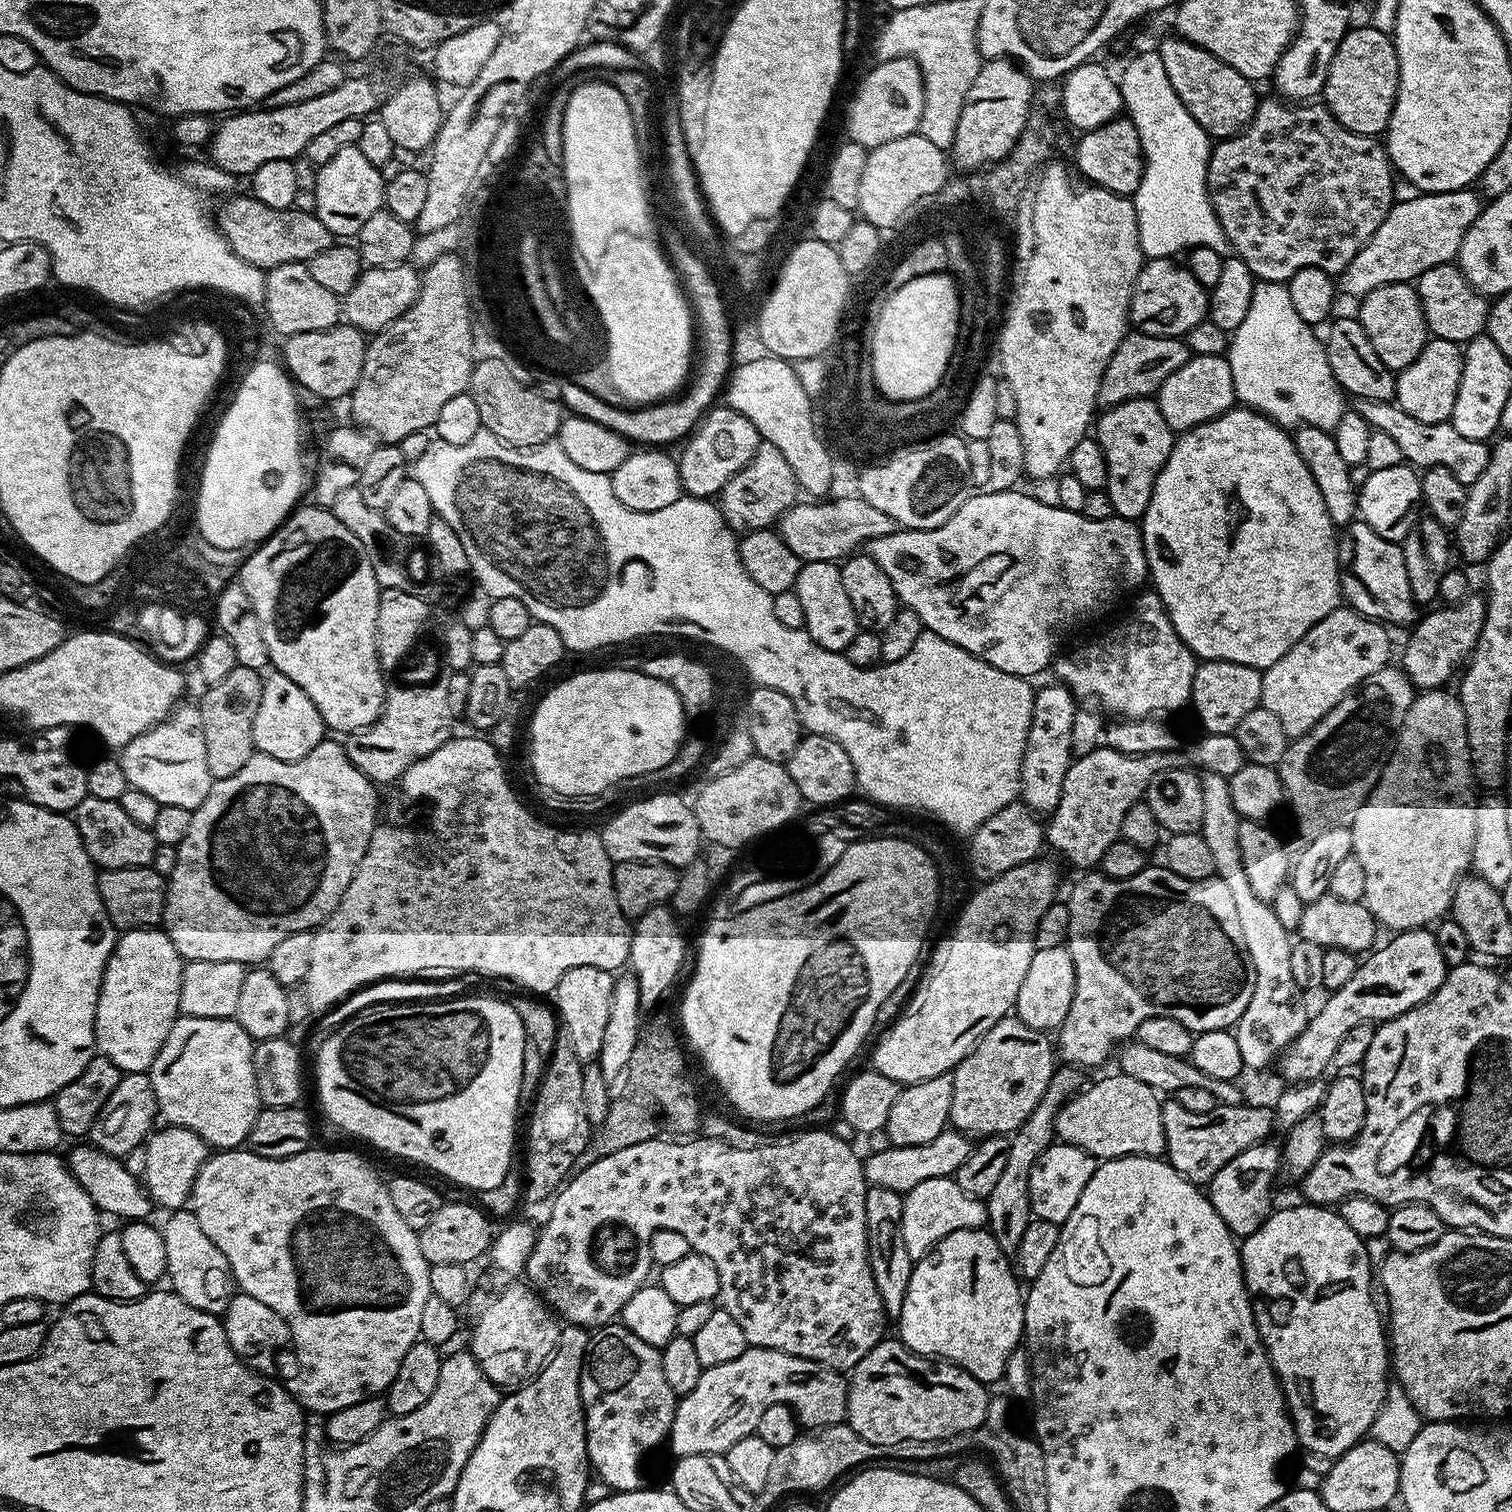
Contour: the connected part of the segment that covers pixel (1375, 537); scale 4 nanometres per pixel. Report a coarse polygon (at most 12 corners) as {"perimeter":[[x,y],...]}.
{"perimeter":[[1363,522],[1338,536],[1347,607],[1415,625],[1404,549]]}

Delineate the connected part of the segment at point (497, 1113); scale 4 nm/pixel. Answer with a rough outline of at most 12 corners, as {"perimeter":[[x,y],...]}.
{"perimeter":[[507,999],[376,1004],[324,1040],[344,1132],[477,1193],[514,1162]]}

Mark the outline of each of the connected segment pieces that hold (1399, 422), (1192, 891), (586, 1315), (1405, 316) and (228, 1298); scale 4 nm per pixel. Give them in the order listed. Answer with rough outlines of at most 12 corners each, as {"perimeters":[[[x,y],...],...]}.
{"perimeters":[[[1356,400],[1375,431],[1417,469],[1446,466],[1466,486],[1489,445],[1447,424],[1418,422],[1395,402]],[[1092,870],[1066,897],[1096,1068],[1146,1018],[1231,1029],[1254,966],[1226,882]],[[831,1130],[657,1138],[577,1171],[526,1280],[613,1323],[678,1230],[753,1348],[885,1335]],[[1411,283],[1362,297],[1360,325],[1393,374],[1430,333]],[[191,1210],[162,1224],[166,1280],[223,1317],[237,1291],[226,1254]]]}

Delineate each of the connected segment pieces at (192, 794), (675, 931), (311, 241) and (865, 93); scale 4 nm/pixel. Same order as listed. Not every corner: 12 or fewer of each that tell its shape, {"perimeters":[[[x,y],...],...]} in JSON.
{"perimeters":[[[187,702],[118,759],[128,787],[194,810],[214,783]],[[668,906],[635,921],[628,958],[641,1009],[652,1010],[684,964]],[[232,194],[216,227],[248,264],[302,264],[334,237],[315,212]],[[873,63],[848,104],[847,139],[873,149],[919,129],[924,76]]]}

